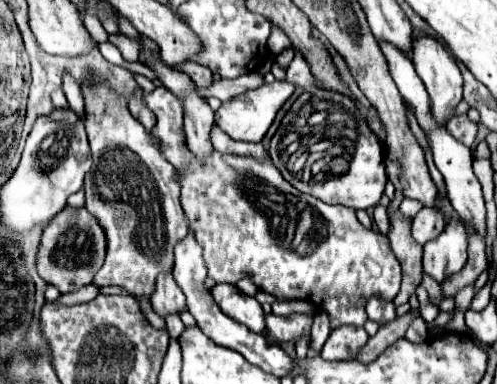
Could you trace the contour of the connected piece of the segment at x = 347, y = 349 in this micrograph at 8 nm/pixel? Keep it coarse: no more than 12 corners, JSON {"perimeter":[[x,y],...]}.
{"perimeter":[[363,327],[331,331],[321,349],[327,361],[355,359],[369,335]]}

